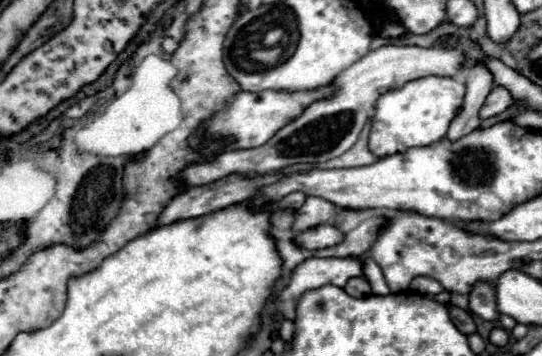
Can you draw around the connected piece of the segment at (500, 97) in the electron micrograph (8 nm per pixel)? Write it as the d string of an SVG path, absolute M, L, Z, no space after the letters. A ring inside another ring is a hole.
M497 85L497 87L489 93L485 105L481 107L481 119L487 119L487 117L493 117L493 115L503 113L511 103L513 103L511 91L509 91L507 87Z

